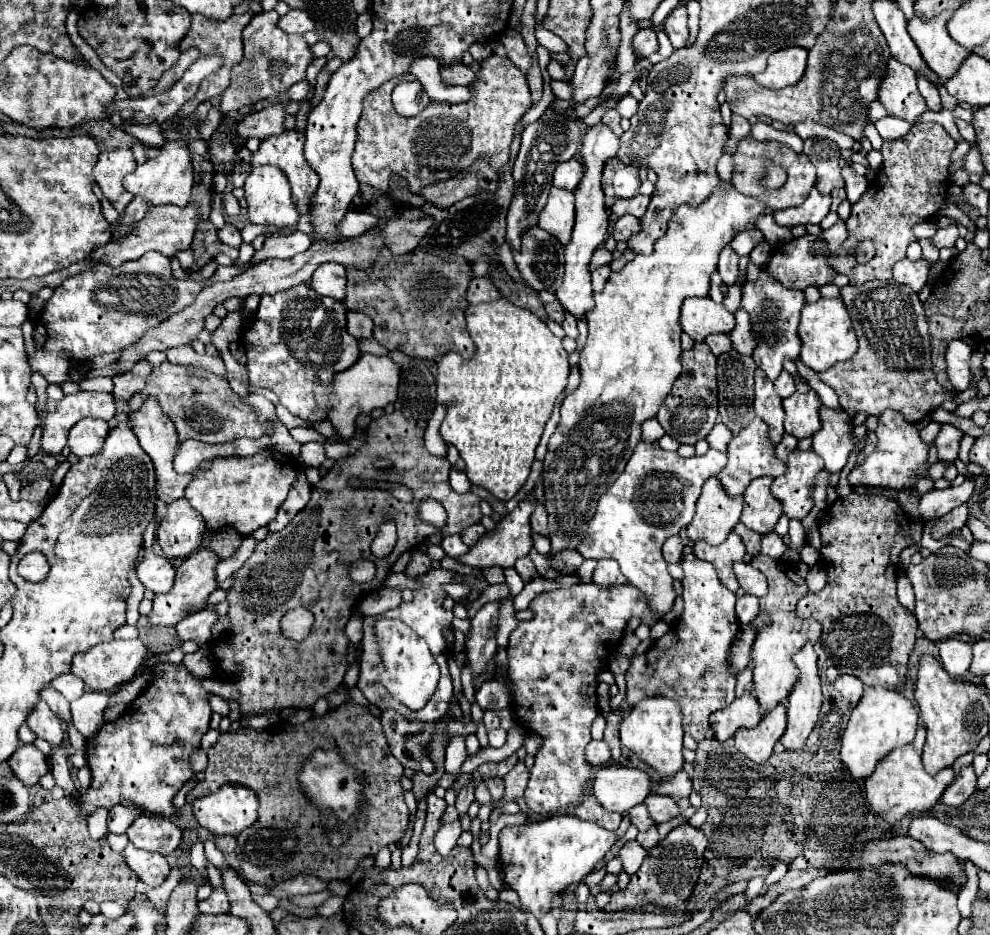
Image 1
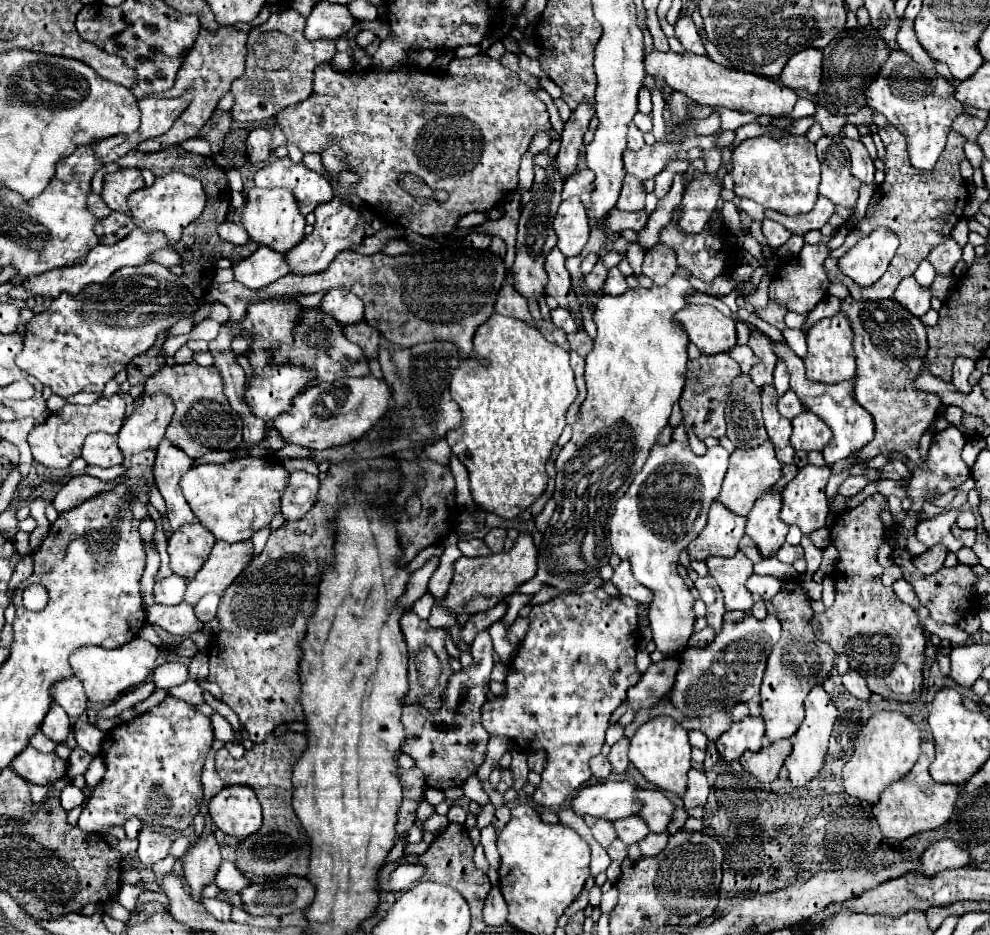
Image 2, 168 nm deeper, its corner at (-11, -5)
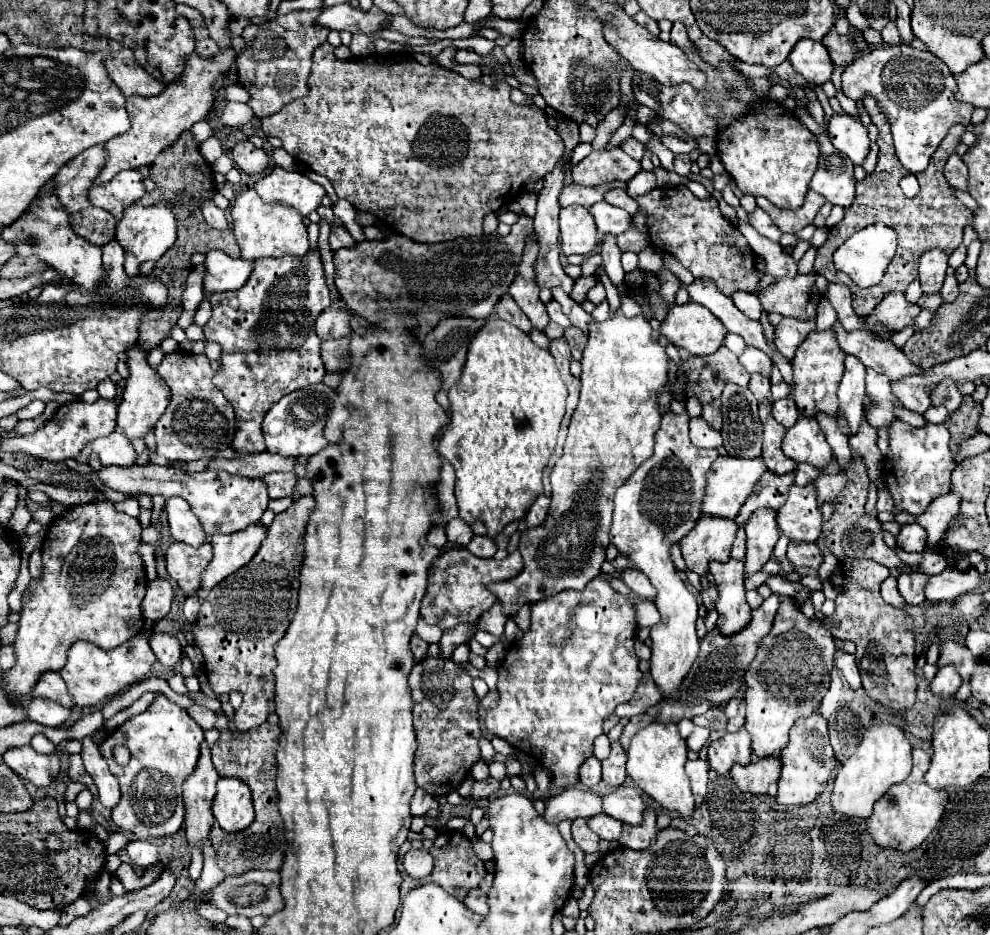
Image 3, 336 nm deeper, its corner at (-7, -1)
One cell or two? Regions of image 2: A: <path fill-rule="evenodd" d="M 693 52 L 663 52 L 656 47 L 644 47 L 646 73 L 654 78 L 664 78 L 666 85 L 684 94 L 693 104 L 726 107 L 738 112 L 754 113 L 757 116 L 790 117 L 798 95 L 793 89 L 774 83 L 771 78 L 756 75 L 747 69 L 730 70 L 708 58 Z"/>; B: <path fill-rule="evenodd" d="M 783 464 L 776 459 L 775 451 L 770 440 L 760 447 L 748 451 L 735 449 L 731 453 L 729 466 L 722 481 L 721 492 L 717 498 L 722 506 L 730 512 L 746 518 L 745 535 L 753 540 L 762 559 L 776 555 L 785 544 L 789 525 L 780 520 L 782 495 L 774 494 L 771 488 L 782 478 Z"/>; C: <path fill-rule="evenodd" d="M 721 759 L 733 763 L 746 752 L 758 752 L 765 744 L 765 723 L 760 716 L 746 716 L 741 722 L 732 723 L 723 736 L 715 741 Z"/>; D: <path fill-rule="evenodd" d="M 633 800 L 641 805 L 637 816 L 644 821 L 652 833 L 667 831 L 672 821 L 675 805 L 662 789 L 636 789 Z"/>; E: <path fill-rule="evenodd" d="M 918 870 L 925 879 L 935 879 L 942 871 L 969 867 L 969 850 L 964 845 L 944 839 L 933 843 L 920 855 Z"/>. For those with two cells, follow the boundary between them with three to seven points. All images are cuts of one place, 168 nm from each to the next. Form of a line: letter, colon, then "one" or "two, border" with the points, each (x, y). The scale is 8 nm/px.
A: one
B: two, border (770, 491), (767, 490), (753, 504), (746, 516)
C: one
D: one
E: one

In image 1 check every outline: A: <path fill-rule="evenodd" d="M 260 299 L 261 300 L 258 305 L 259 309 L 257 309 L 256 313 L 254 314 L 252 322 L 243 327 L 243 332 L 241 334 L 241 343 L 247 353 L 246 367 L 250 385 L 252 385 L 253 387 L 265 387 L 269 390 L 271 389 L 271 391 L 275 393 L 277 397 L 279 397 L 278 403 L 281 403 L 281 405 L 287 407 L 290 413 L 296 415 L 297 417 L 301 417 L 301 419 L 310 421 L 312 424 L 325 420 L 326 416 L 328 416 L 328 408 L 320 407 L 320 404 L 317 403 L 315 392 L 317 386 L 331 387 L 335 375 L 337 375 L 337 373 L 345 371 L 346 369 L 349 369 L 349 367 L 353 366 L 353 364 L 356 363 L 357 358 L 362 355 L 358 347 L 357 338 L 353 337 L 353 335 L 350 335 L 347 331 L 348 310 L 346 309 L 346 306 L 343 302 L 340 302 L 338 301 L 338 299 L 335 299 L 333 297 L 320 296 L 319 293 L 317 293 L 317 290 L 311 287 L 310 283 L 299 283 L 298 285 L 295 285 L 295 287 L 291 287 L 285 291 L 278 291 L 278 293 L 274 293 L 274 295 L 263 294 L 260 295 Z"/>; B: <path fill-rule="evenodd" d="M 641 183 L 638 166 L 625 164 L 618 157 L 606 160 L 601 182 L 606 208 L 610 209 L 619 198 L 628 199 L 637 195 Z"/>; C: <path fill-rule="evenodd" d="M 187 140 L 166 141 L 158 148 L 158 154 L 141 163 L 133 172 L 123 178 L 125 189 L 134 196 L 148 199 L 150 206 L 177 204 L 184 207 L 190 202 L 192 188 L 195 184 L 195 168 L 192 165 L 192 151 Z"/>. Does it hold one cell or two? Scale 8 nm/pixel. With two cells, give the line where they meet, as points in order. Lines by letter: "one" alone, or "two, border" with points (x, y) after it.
A: one
B: one
C: one

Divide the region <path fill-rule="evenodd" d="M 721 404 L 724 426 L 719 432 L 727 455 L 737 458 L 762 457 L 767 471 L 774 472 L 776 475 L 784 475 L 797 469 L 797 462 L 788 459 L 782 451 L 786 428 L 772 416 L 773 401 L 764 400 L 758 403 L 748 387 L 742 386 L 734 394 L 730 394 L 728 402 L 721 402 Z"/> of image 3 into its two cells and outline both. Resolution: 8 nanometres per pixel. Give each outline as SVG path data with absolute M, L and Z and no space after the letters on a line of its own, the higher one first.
M747 386L730 394L728 402L721 402L724 426L719 430L723 438L723 448L729 456L737 458L761 457L763 448L763 425L759 418L759 403Z
M773 401L759 403L759 418L763 425L763 448L761 457L765 468L776 475L784 475L797 469L797 462L788 459L782 451L782 442L786 428L772 416Z

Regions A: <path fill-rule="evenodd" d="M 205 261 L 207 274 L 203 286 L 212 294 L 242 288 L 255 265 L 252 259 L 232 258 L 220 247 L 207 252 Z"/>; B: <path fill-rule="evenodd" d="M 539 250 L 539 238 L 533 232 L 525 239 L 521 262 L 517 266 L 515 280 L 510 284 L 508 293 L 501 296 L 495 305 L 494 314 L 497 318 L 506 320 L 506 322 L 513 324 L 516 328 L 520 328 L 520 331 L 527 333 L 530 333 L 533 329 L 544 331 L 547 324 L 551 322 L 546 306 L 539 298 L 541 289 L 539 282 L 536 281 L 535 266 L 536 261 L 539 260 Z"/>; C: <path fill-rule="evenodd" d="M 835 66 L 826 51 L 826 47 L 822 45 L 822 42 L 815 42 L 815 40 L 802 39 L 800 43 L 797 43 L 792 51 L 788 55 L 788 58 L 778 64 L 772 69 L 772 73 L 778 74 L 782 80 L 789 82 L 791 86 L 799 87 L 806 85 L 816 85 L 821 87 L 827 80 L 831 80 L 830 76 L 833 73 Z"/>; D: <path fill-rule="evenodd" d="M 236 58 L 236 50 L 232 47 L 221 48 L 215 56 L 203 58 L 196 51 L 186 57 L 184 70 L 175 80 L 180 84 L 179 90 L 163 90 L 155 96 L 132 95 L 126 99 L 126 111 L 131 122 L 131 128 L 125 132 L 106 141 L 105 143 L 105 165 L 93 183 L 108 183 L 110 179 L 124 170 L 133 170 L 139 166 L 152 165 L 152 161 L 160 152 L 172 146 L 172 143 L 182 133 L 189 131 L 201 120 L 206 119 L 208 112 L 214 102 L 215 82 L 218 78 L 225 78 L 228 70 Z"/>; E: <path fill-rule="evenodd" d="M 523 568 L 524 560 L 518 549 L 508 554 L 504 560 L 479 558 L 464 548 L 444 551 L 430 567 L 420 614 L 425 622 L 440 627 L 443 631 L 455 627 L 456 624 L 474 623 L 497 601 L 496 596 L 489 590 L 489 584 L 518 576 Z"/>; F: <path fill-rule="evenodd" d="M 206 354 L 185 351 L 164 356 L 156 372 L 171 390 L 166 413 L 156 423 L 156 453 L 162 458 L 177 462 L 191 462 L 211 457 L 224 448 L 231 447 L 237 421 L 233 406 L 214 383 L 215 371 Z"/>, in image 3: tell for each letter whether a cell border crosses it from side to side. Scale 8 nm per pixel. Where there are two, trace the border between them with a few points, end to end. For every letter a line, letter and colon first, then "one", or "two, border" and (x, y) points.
A: one
B: two, border (507, 294), (515, 301), (533, 328)
C: two, border (788, 59), (793, 68), (807, 82)
D: one
E: one
F: one

